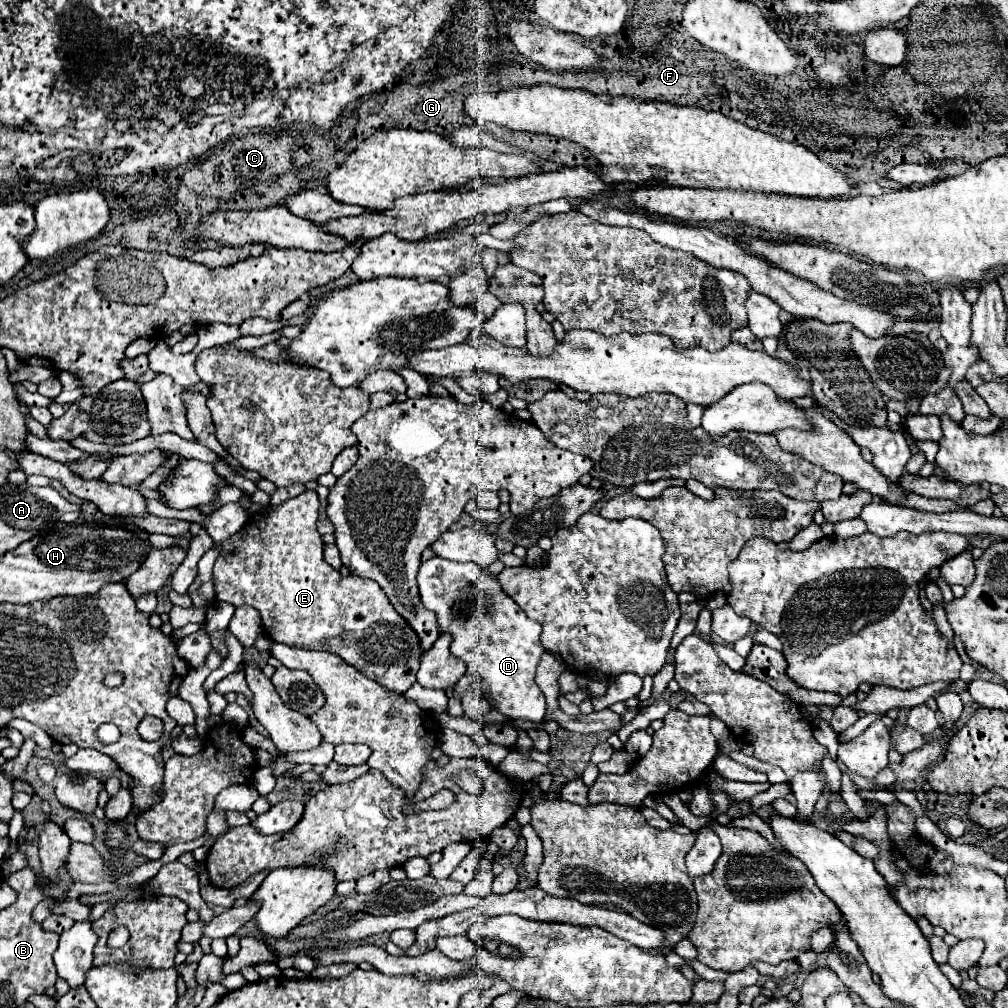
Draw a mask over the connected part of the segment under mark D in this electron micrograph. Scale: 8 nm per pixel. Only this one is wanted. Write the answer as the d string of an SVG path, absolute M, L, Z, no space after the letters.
M438 556L430 558L422 562L418 570L418 590L424 608L436 614L440 632L452 636L450 654L466 662L466 674L472 678L474 684L478 684L490 706L510 720L522 718L530 722L542 722L546 714L546 700L534 682L536 666L540 662L540 656L544 654L544 646L540 644L542 624L528 618L524 610L502 590L498 578L474 562L452 562Z

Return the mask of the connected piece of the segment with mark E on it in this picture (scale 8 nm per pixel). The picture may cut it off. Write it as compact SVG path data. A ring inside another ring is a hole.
M306 490L304 494L284 502L280 508L272 508L268 518L250 518L244 526L246 534L242 540L234 534L222 544L222 552L214 564L216 598L234 606L254 606L262 616L266 634L274 642L282 642L294 648L334 652L364 676L376 680L380 686L396 694L404 694L416 682L416 672L422 658L420 638L412 626L408 626L408 622L394 610L376 580L360 578L356 574L342 576L324 560L324 543L320 532L316 530L318 508L318 494ZM228 548L236 548L236 556L226 556Z

